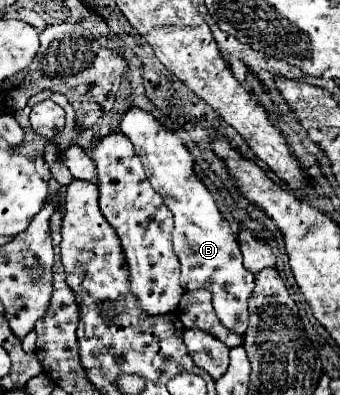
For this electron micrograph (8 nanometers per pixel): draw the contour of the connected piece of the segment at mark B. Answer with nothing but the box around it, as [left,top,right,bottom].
[120,106,254,334]

